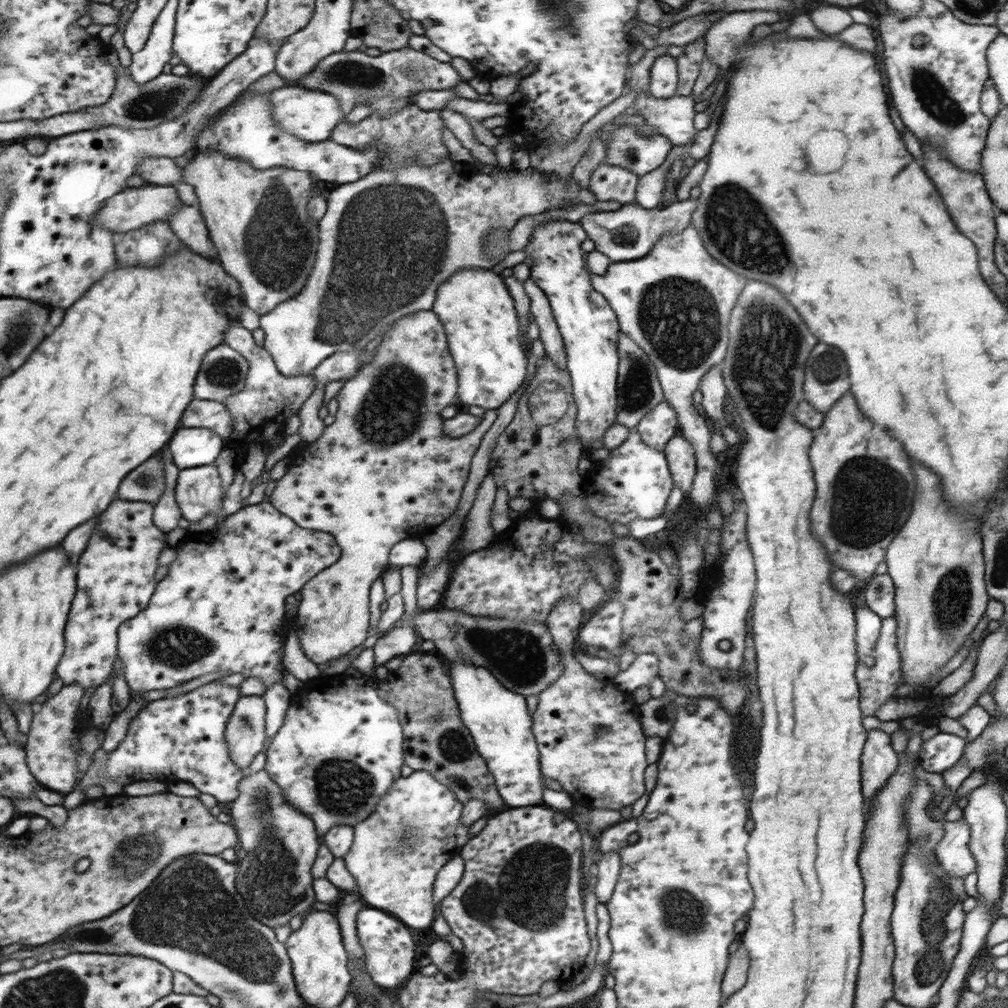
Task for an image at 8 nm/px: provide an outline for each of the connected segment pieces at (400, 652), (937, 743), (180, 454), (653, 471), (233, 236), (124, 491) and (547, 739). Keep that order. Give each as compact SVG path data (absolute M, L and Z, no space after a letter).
M393 628L380 636L374 649L374 666L386 664L388 660L407 656L414 650L413 637L410 631L402 628Z
M939 732L923 742L918 763L928 773L943 774L956 765L965 753L965 740L956 734Z
M209 428L178 429L169 449L173 461L181 469L215 464L224 448L224 438Z
M635 428L630 429L630 434L626 436L626 440L618 448L610 449L610 456L606 461L593 462L591 470L583 476L582 480L584 499L586 499L588 509L595 516L606 520L610 526L614 527L618 524L628 526L630 521L634 519L660 517L674 486L675 483L670 474L664 450L654 449L646 445Z
M195 150L184 167L182 182L194 187L198 198L198 208L208 227L214 251L230 277L238 280L245 296L245 306L250 307L260 317L283 301L295 298L304 288L306 280L314 269L319 248L319 221L308 213L308 202L316 187L310 173L286 167L258 170L246 160L226 156L218 150Z
M154 456L134 468L122 482L117 498L127 501L146 501L155 504L166 490L162 458Z
M562 654L560 662L560 677L538 695L538 705L532 714L542 775L544 779L557 780L562 789L581 805L619 811L632 806L646 793L644 770L649 765L646 761L647 737L640 723L639 704L630 693L616 688L614 680L590 675L573 654Z

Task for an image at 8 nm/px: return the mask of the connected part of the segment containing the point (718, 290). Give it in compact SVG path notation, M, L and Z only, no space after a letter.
M692 223L683 228L680 234L668 234L658 238L650 253L643 258L610 264L605 276L589 272L589 278L592 288L604 296L616 314L619 331L638 343L639 348L642 348L655 364L664 400L674 407L676 417L678 417L679 432L695 450L697 470L689 497L700 508L700 514L704 517L710 512L710 508L717 504L718 487L716 486L719 485L720 462L710 451L712 434L710 434L706 421L694 406L692 396L699 389L702 378L713 367L720 366L726 356L730 314L734 304L738 302L738 296L746 286L748 278L732 272L724 264L718 264L718 260L714 260L710 256L702 237Z

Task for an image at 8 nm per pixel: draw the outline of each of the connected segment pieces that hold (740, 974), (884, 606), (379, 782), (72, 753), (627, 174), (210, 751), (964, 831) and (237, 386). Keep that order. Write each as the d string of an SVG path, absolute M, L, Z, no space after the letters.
M744 945L730 955L725 975L722 979L721 994L723 1002L726 1002L730 996L733 996L742 986L746 984L748 970L750 968L750 954L746 951Z
M888 573L874 574L867 581L864 600L866 600L865 605L883 619L894 616L896 613L895 586L891 576Z
M340 674L331 679L325 676L319 676L316 679L305 681L303 686L294 693L290 701L290 708L286 712L286 717L282 727L274 737L270 740L268 752L266 752L265 772L269 774L269 778L280 788L282 797L286 798L286 802L294 808L298 808L302 814L310 817L316 826L316 832L320 839L334 826L356 826L362 820L366 820L370 814L374 812L374 808L378 806L378 802L382 800L391 785L401 777L400 768L404 766L404 736L401 720L399 720L399 711L396 707L387 703L382 697L378 696L377 689L374 683L371 683L362 675L348 676Z
M76 683L64 685L61 690L45 701L38 714L34 714L28 741L25 745L29 768L41 786L60 794L73 792L78 776L79 743L86 730L90 730L89 711L80 710L84 687Z
M603 162L593 171L588 189L601 201L617 200L622 205L638 203L636 187L639 177L630 170Z
M211 681L188 693L149 702L130 722L126 738L109 753L105 776L123 787L140 780L186 782L215 797L218 804L236 800L239 781L246 774L230 758L225 733L242 696L239 686Z
M944 820L944 828L944 837L933 851L937 862L946 870L948 876L963 878L971 872L976 872L976 862L968 847L971 830L966 820Z
M222 342L205 356L196 379L196 396L200 400L224 403L244 389L248 373L249 361L237 349Z

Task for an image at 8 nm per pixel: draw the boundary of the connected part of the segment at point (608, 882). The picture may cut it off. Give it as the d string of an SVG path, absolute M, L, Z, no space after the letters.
M616 852L598 855L596 859L598 865L597 881L591 886L597 900L606 903L612 898L614 886L620 874L620 856Z

